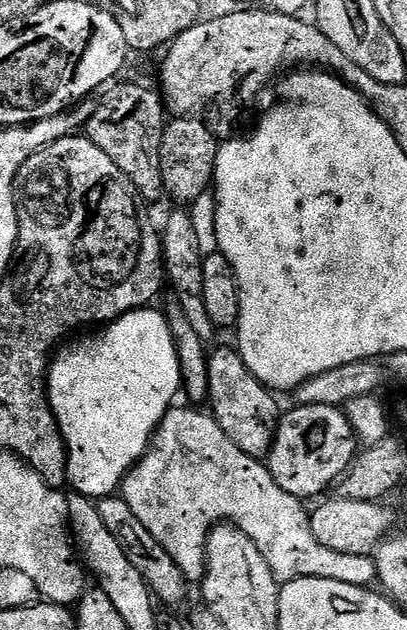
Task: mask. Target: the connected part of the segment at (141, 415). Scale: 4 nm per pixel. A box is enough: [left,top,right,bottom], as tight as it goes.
[47,310,181,501]

